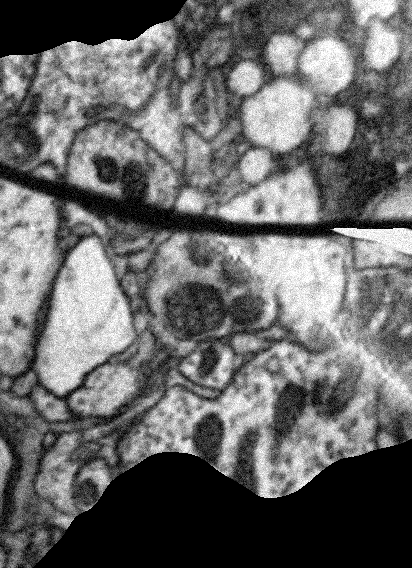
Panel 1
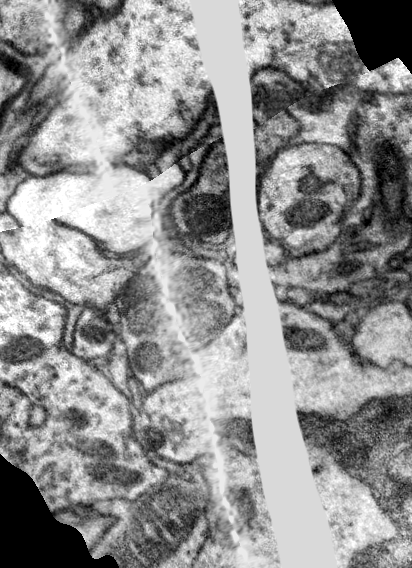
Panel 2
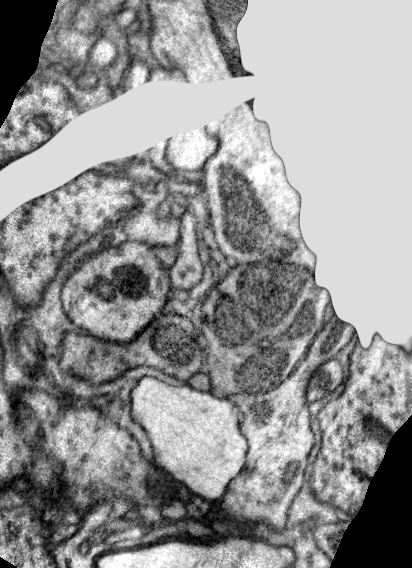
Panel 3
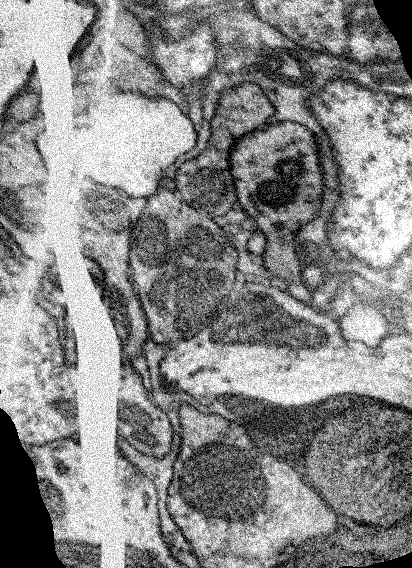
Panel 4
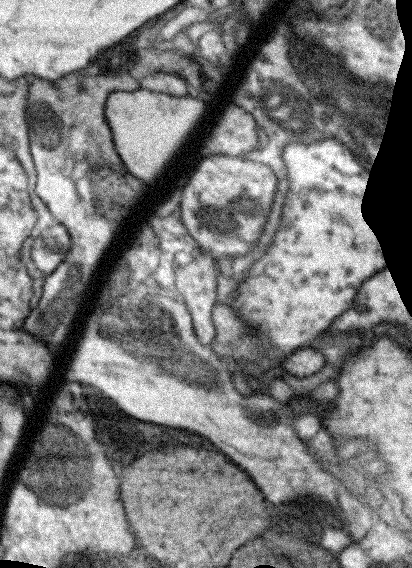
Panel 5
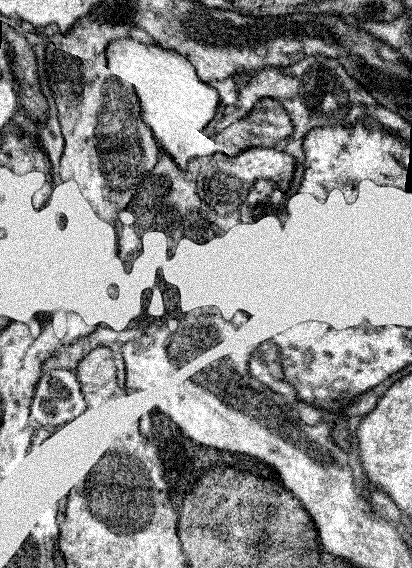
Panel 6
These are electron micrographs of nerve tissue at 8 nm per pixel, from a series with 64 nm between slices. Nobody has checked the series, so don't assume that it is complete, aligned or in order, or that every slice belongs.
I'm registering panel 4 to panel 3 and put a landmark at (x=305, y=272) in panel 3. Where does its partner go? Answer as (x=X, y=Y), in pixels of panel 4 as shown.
(x=186, y=333)

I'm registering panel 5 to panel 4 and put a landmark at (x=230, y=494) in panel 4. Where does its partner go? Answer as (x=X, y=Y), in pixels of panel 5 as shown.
(x=57, y=479)

